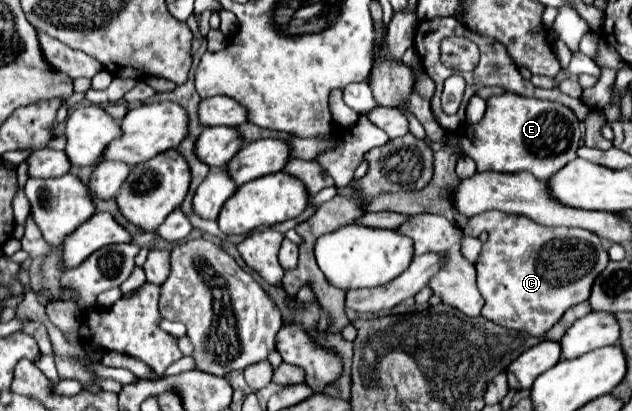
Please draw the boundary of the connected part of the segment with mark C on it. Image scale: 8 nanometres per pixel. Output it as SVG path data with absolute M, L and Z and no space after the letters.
M499 210L481 212L469 220L465 230L489 234L475 262L477 286L485 298L481 316L535 338L543 338L567 308L589 298L595 278L609 262L609 254L599 236L583 228L547 228L521 214L505 214Z

